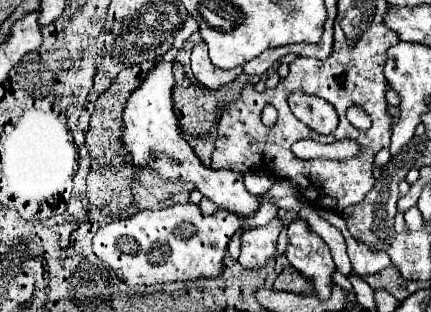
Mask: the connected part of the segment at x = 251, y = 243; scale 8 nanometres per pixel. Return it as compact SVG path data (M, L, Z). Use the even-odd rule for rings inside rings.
M274 218L270 224L260 226L260 228L248 228L244 230L240 242L242 242L242 252L238 262L244 268L260 268L268 264L270 260L276 258L276 242L278 234L284 228L286 222Z

